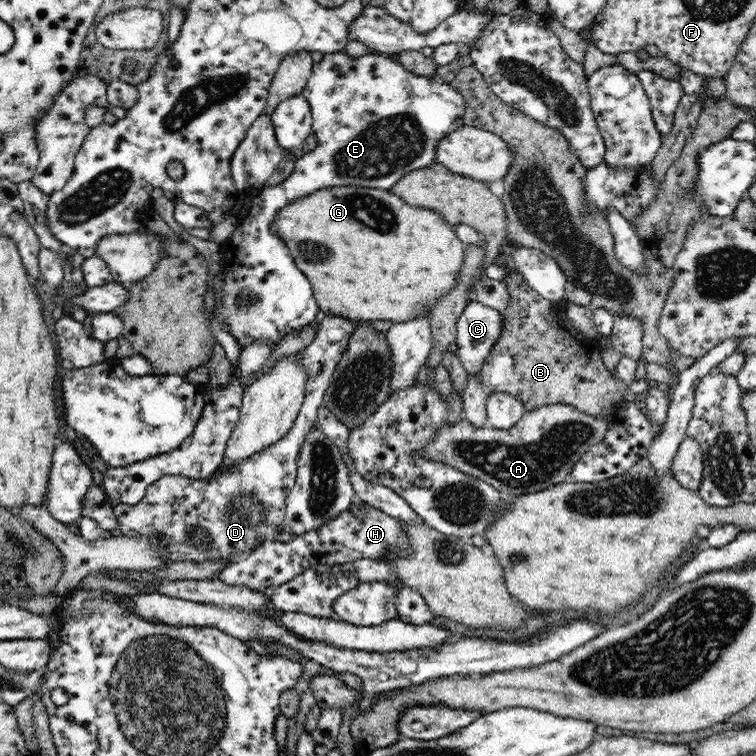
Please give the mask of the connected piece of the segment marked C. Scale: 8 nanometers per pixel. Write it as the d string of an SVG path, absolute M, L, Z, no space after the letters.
M470 301L459 314L456 323L457 355L468 376L478 375L498 338L502 334L501 313Z

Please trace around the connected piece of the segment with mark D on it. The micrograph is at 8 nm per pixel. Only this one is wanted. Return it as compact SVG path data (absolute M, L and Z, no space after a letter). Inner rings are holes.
M328 314L319 325L316 338L296 354L306 367L308 382L305 386L305 399L292 428L272 446L251 457L233 464L228 470L209 478L188 479L182 476L167 475L148 486L140 502L129 505L113 504L118 532L125 536L152 536L161 534L157 550L163 562L210 562L210 560L238 560L256 550L274 532L285 528L285 498L297 480L298 454L312 426L316 425L318 408L323 406L323 396L330 386L331 375L343 357L350 336L362 323L344 316ZM189 527L204 527L212 542L206 550L201 550L196 542L191 542Z

